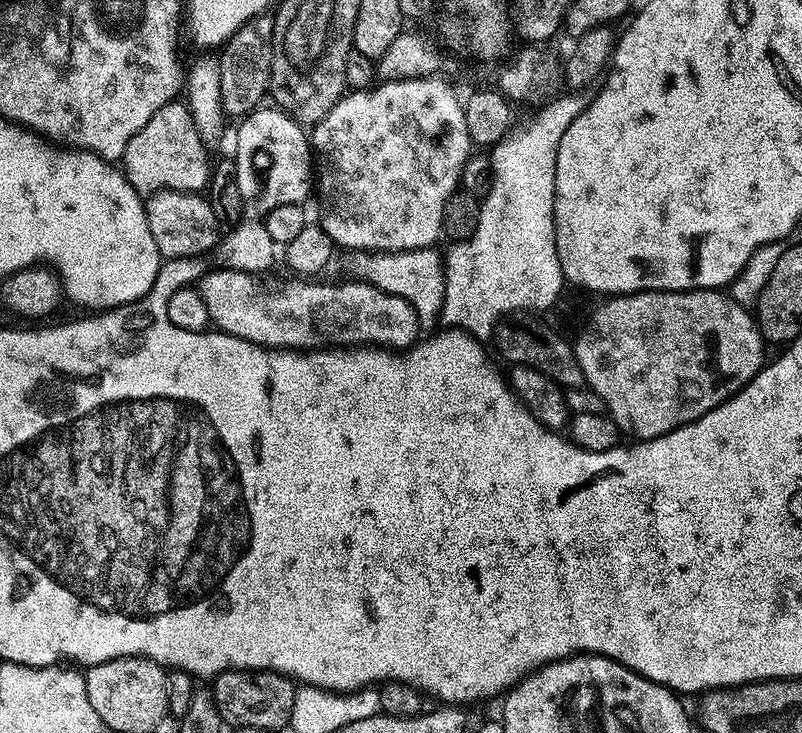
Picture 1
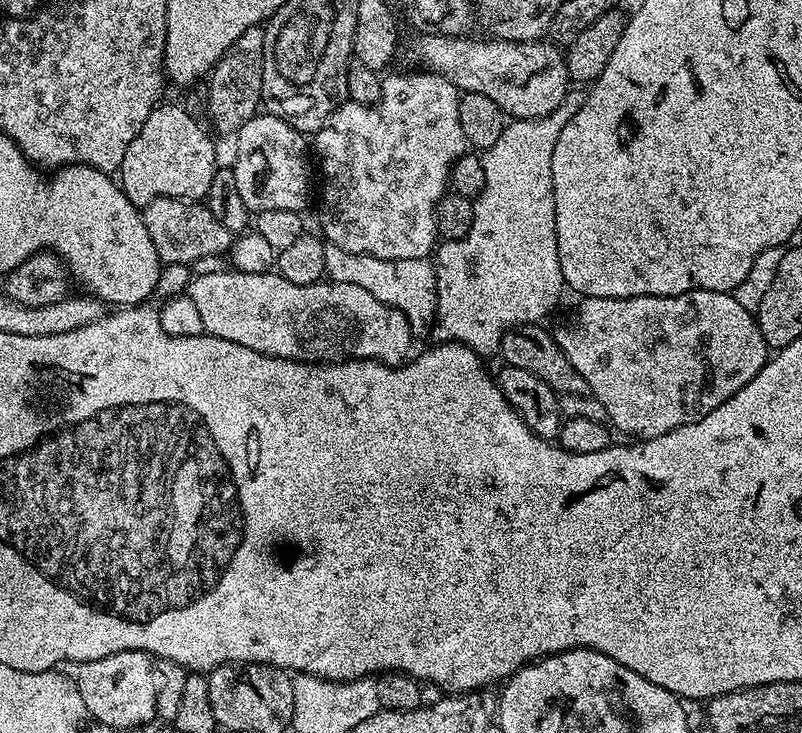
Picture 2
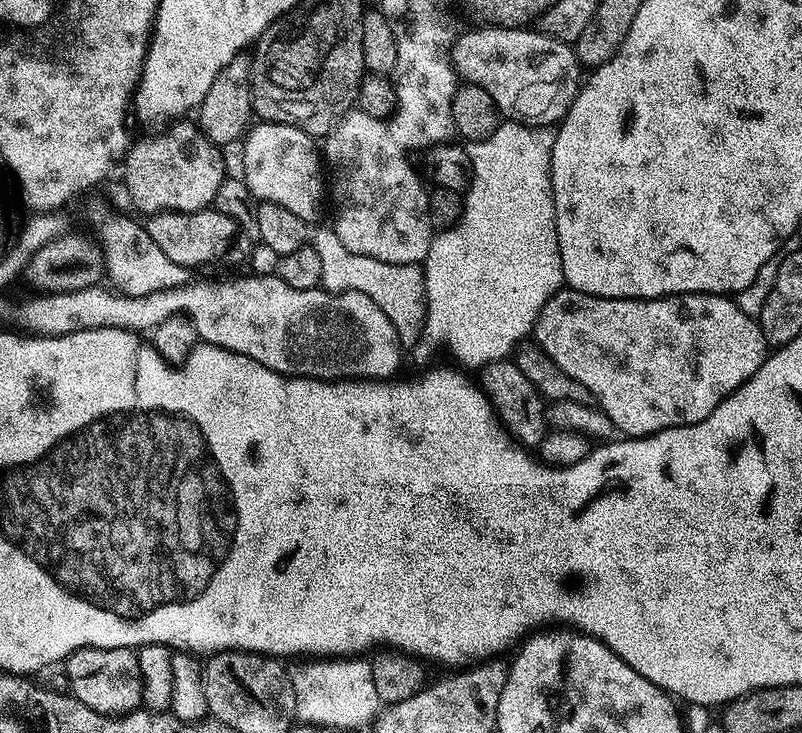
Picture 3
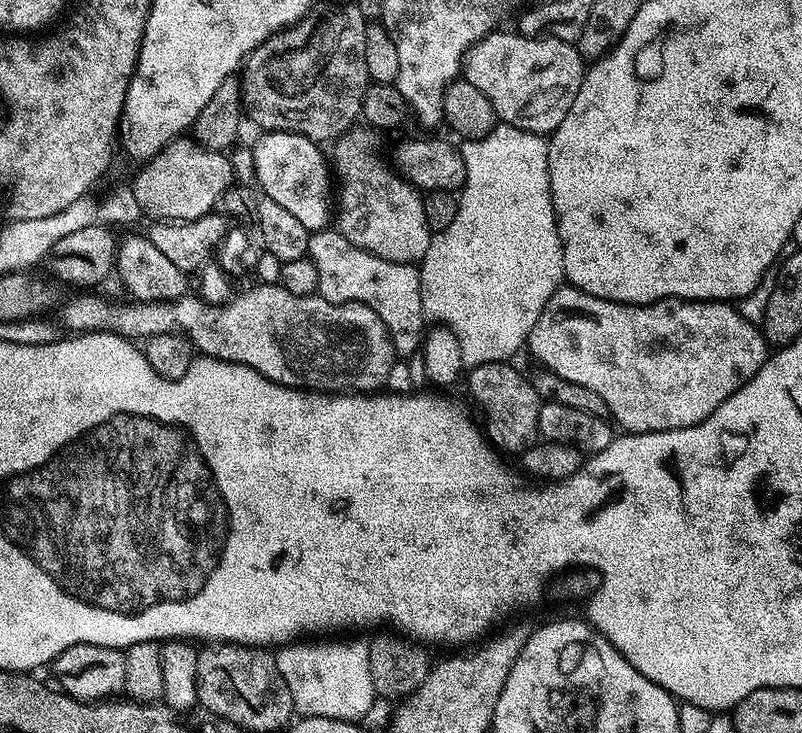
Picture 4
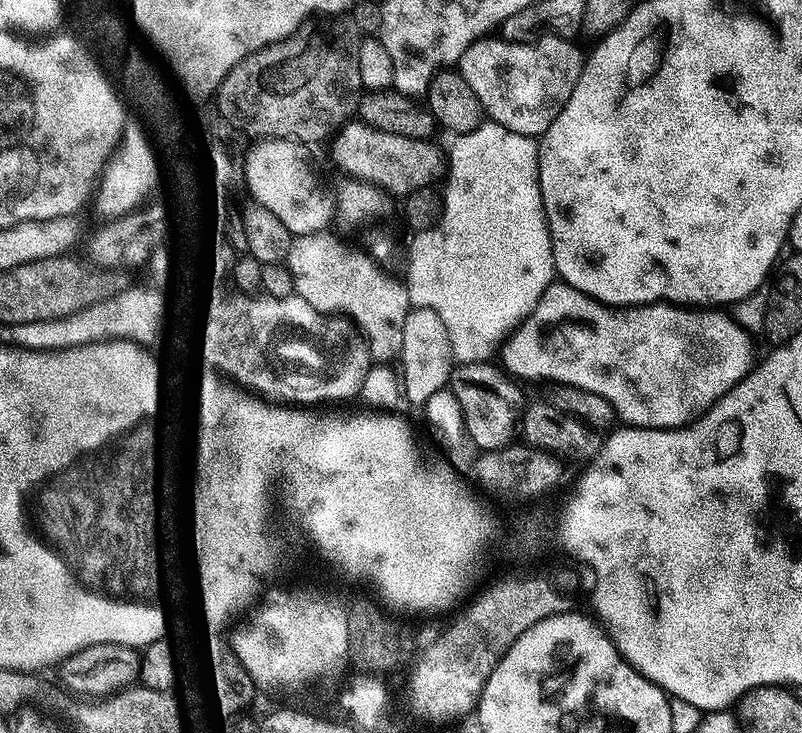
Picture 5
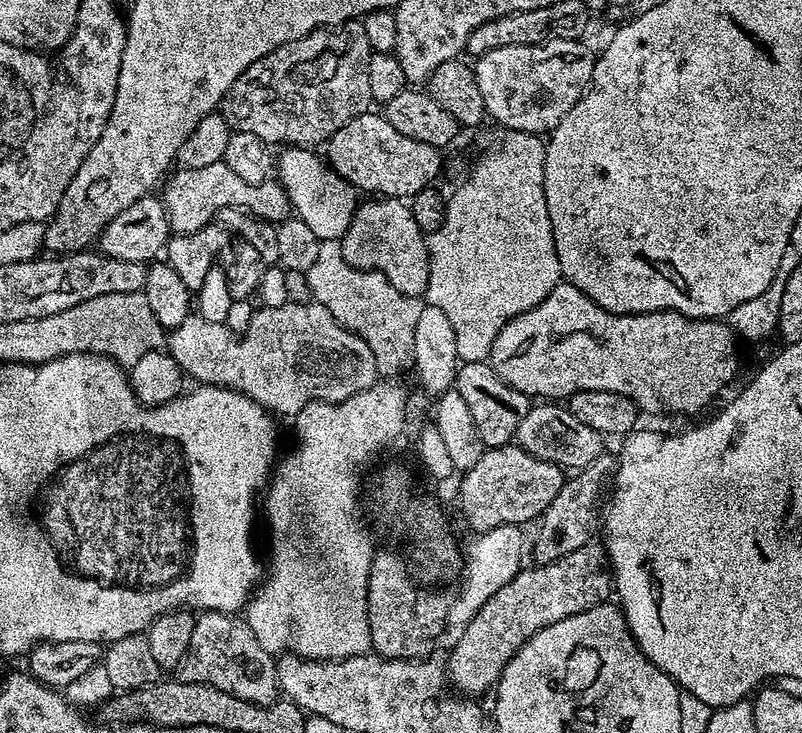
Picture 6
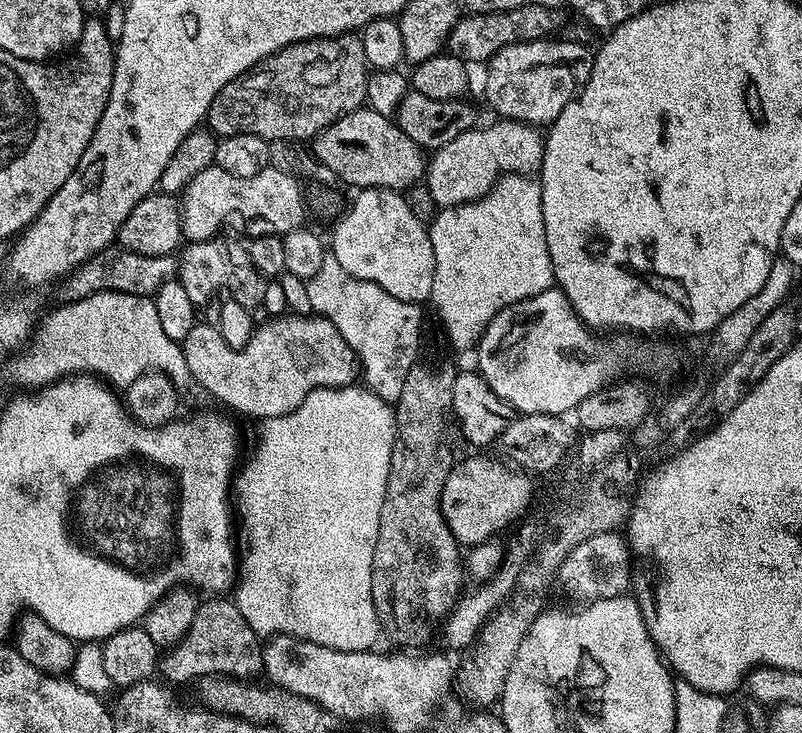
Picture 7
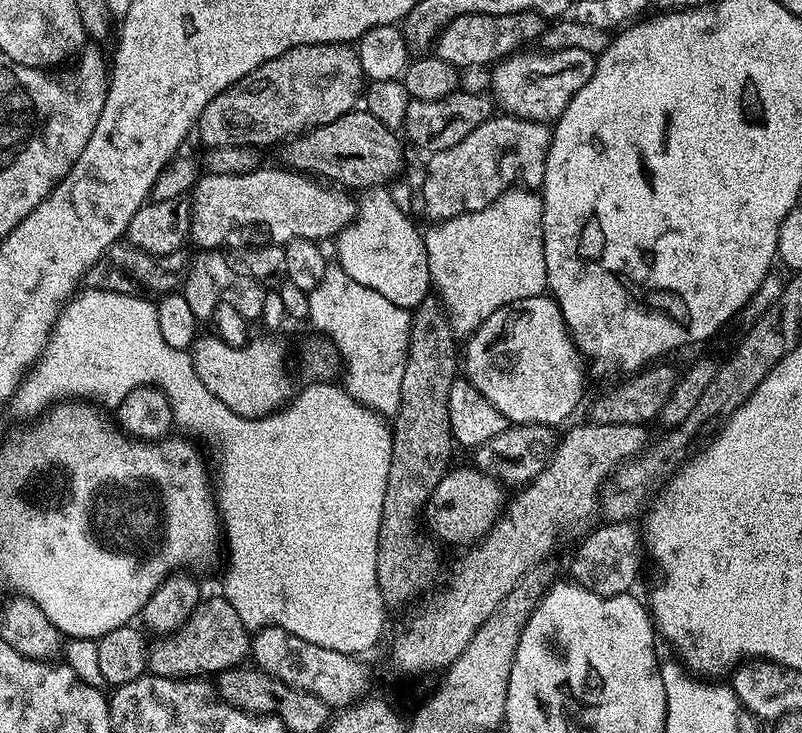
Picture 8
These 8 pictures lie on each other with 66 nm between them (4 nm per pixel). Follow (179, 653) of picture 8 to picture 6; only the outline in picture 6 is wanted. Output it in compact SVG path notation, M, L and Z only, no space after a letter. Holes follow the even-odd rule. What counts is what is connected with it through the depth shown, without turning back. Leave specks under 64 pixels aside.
M201 611L188 633L186 658L175 666L175 679L181 680L183 684L209 684L245 704L268 706L277 699L277 667L274 656L266 652L254 630L250 630L247 619L226 612ZM208 648L212 648L212 656L216 656L216 660L208 660ZM212 664L216 664L216 668L212 668Z

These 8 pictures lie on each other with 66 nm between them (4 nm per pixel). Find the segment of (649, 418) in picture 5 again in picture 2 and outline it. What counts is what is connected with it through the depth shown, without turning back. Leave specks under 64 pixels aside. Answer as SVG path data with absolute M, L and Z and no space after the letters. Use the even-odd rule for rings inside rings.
M690 290L673 296L626 298L589 296L579 302L576 313L554 328L558 346L570 358L570 366L586 378L589 393L606 406L611 427L637 441L653 440L706 418L710 410L745 388L770 359L755 315L738 306L731 291Z

